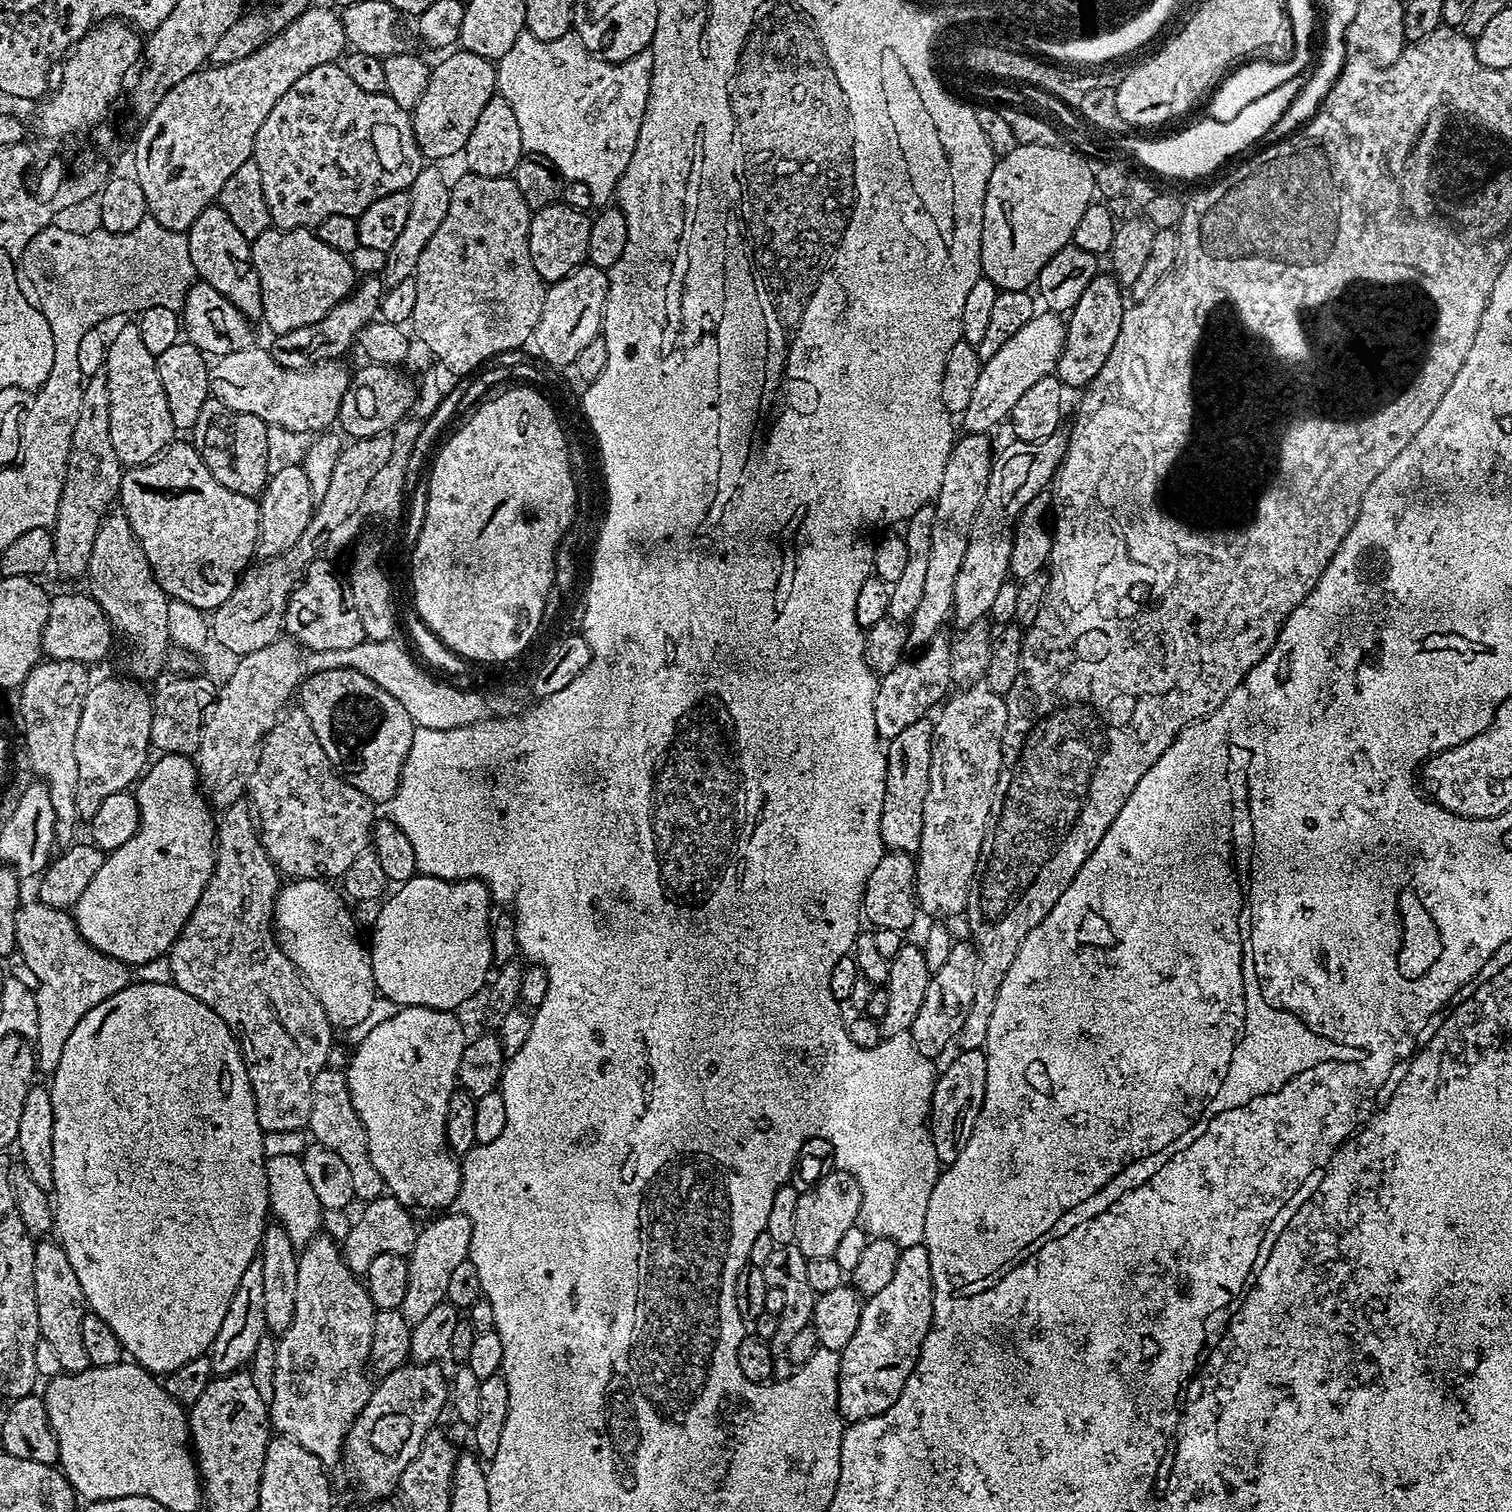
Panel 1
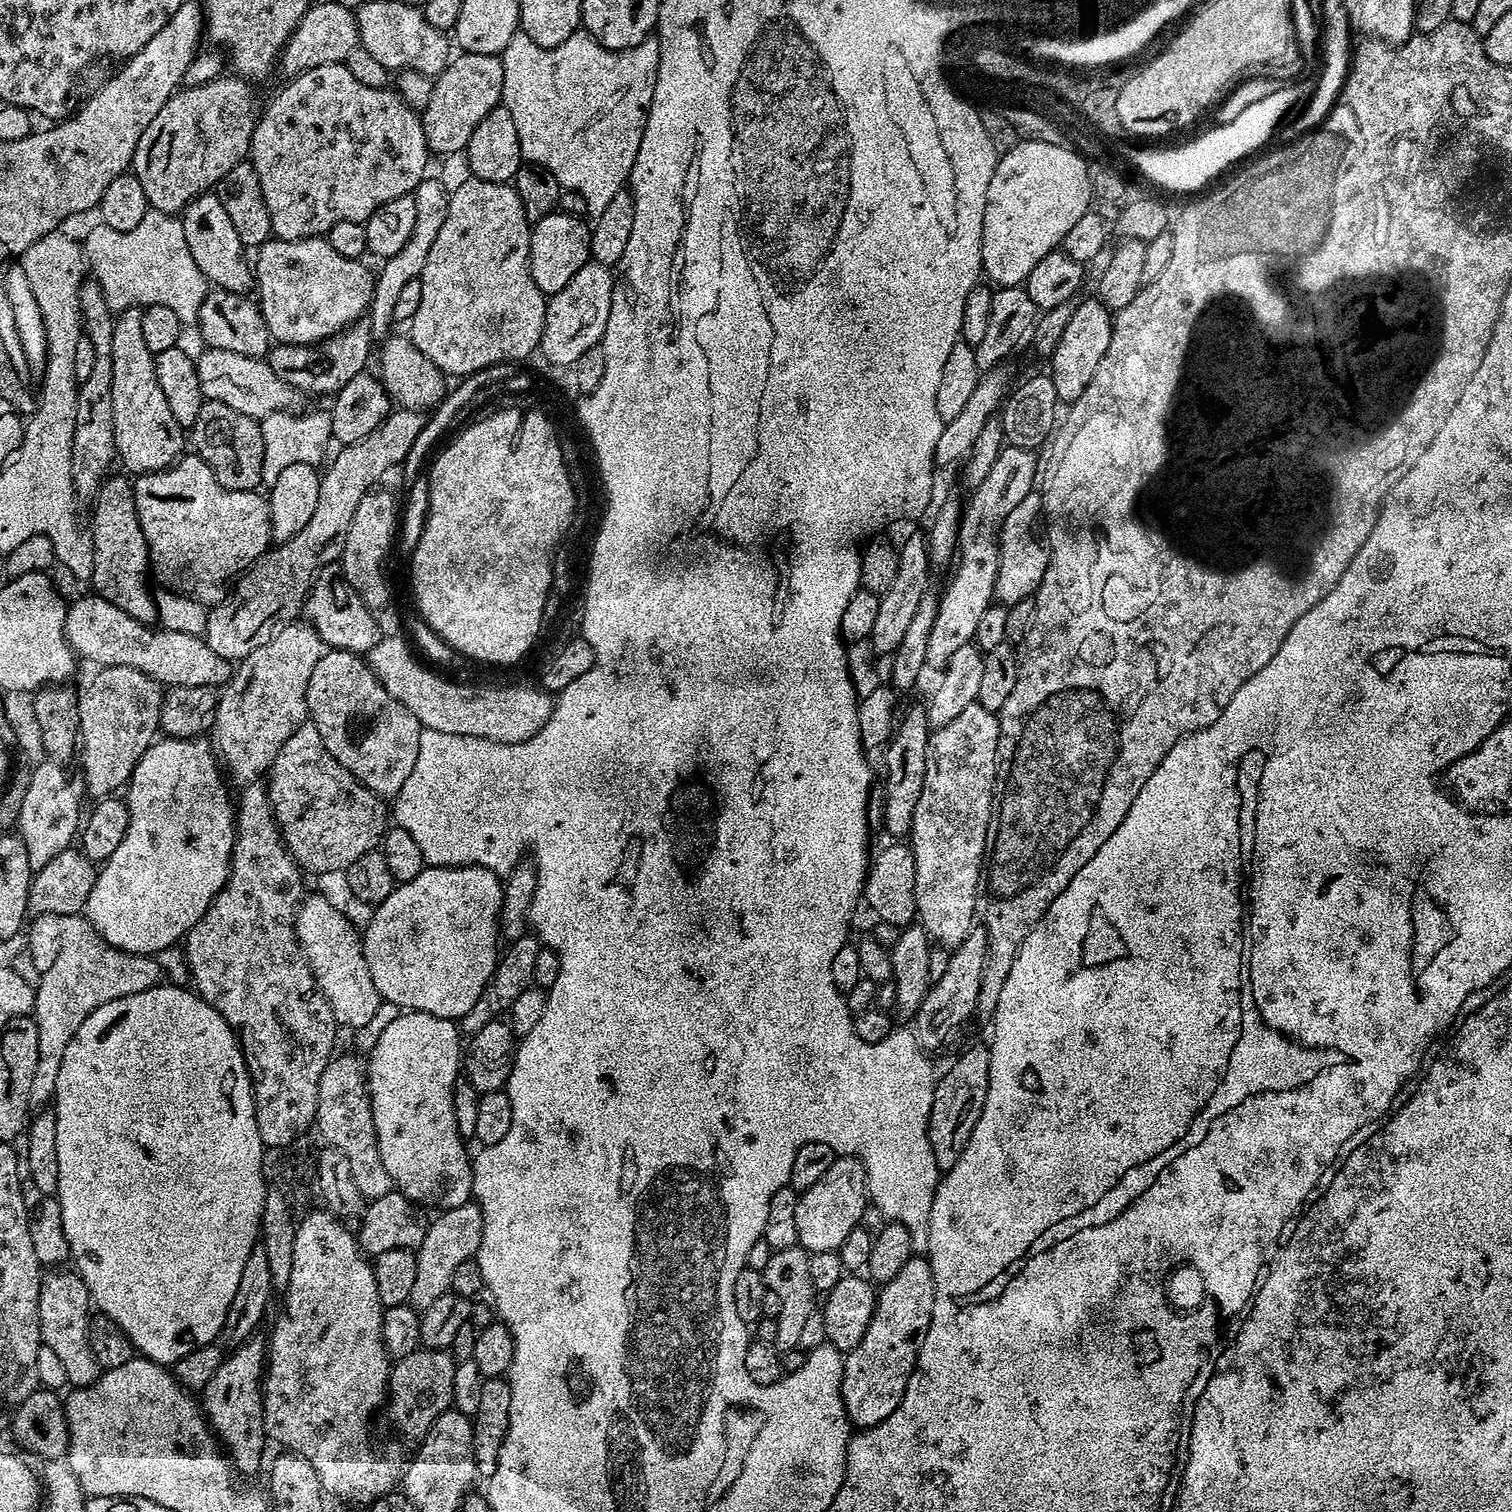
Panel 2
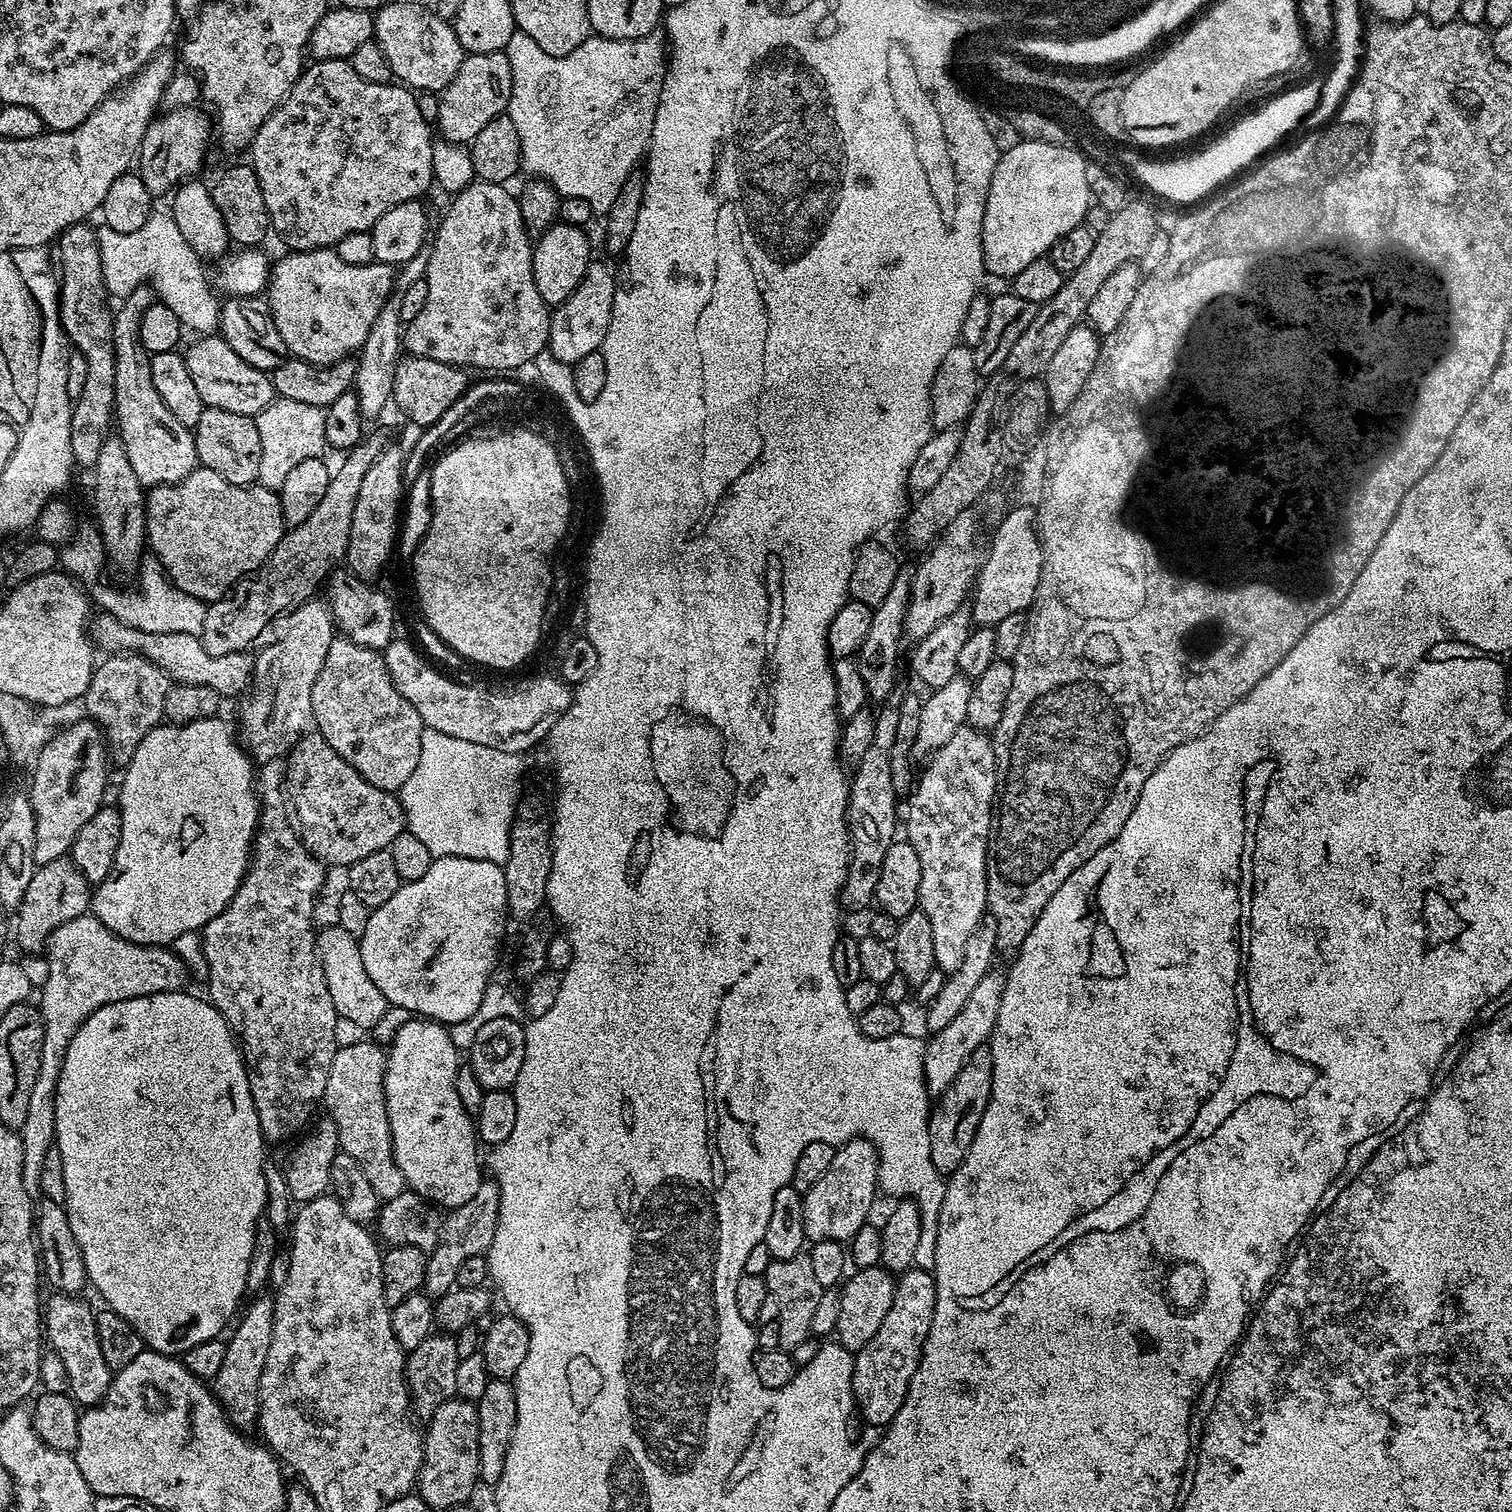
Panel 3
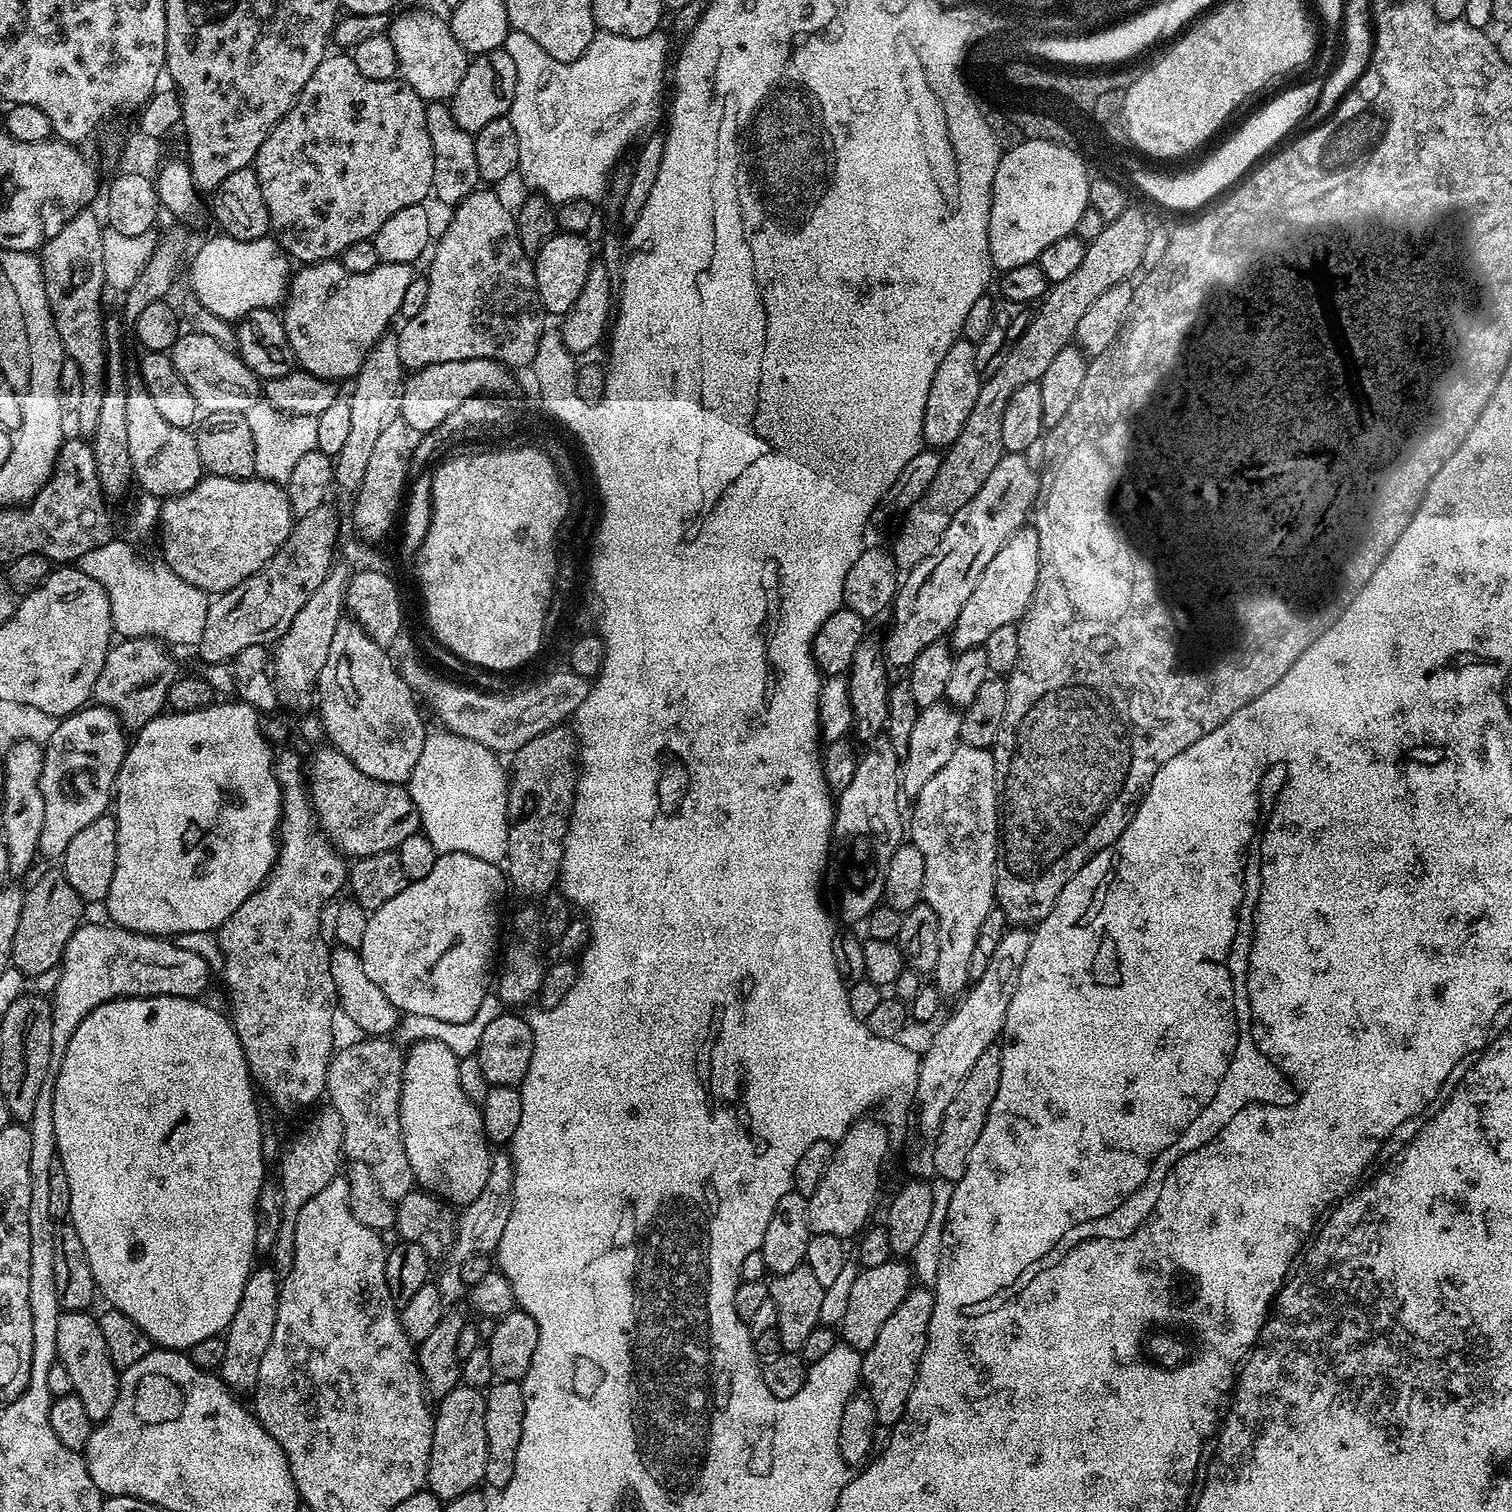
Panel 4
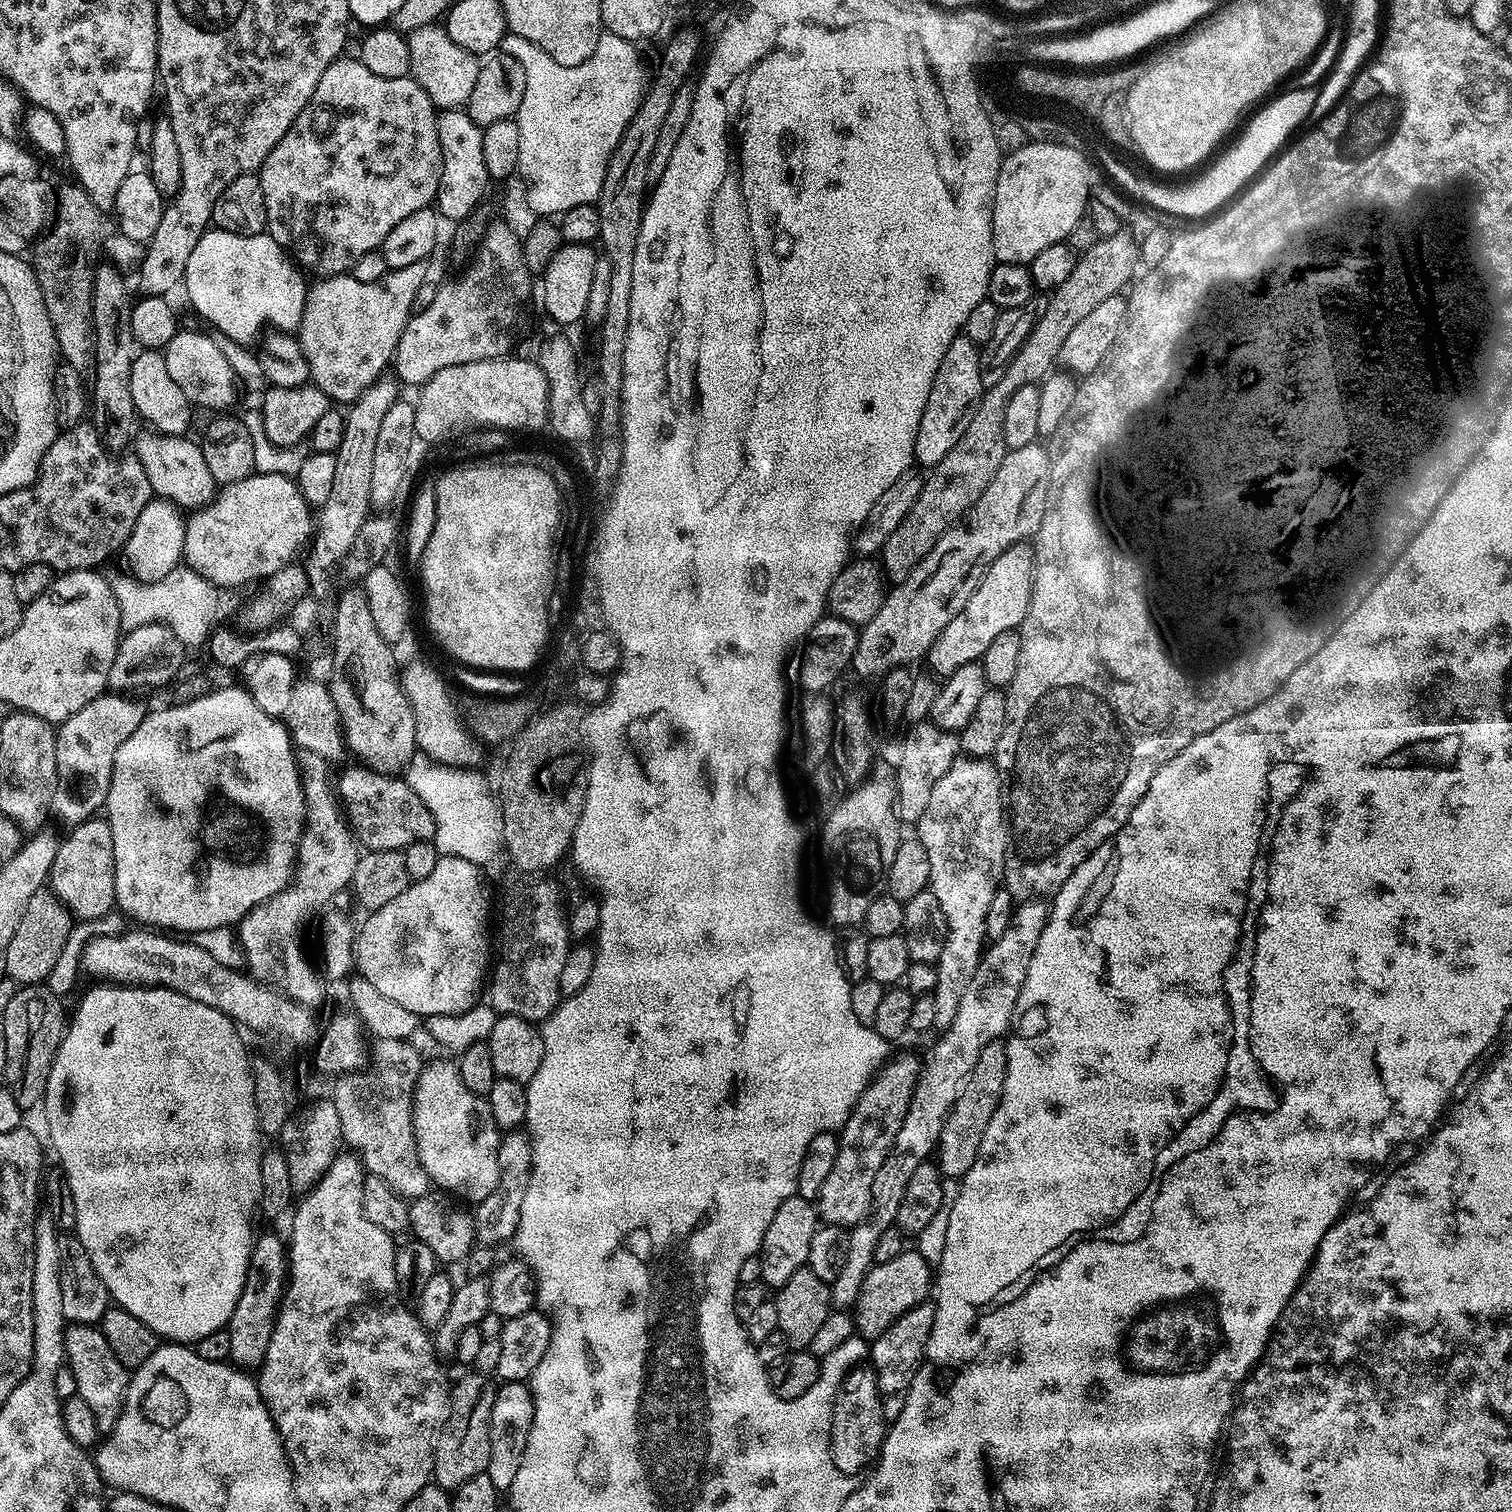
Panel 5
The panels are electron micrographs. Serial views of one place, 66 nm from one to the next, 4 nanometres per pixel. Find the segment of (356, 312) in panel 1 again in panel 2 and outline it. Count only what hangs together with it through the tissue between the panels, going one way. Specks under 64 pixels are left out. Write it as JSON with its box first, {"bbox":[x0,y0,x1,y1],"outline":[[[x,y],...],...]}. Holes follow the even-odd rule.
{"bbox":[266,318,374,398],"outline":[[[361,318],[355,324],[348,325],[342,332],[330,336],[319,344],[276,344],[269,351],[266,359],[270,370],[282,378],[297,393],[308,396],[327,396],[332,398],[337,392],[359,372],[365,371],[369,366],[368,355],[373,355],[374,337],[372,335],[372,323],[366,318]]]}

